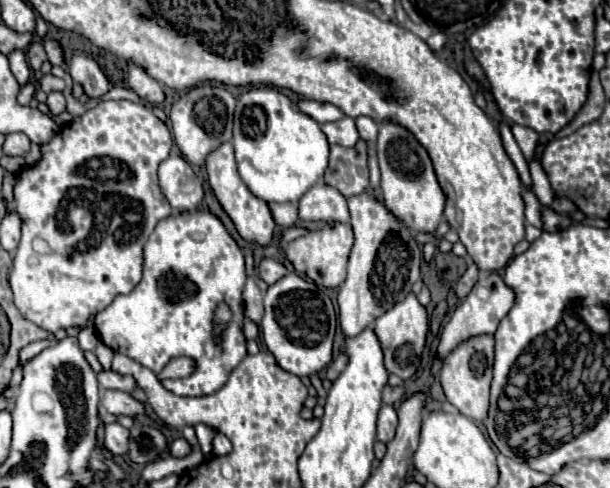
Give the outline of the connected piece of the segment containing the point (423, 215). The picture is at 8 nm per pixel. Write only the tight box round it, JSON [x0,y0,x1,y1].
[378,121,444,233]

